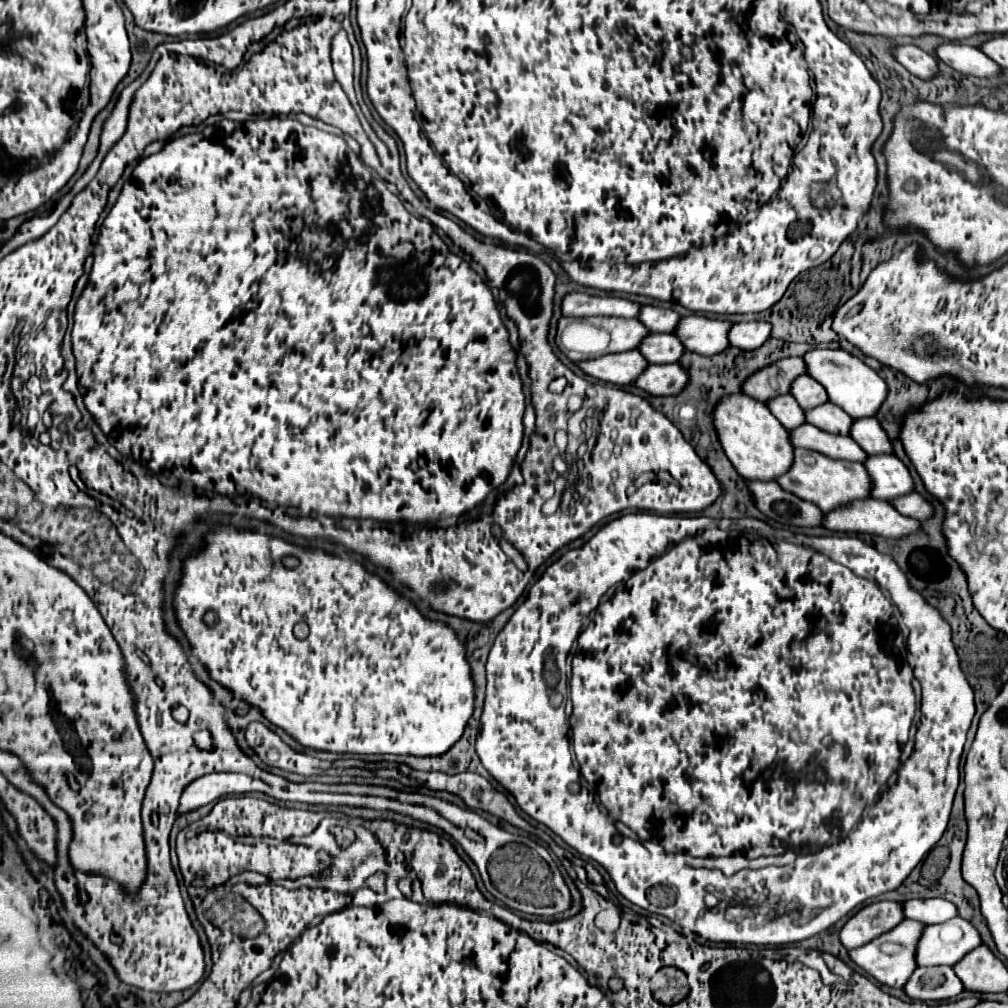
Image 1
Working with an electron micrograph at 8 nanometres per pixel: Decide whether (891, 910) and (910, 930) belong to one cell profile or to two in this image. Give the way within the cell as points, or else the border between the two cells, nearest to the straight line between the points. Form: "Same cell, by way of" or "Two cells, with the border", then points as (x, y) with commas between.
Two cells, with the border (849, 952), (852, 949), (862, 947), (862, 945), (867, 945), (870, 941), (880, 937), (880, 935), (888, 933), (888, 931), (892, 931), (905, 918)

